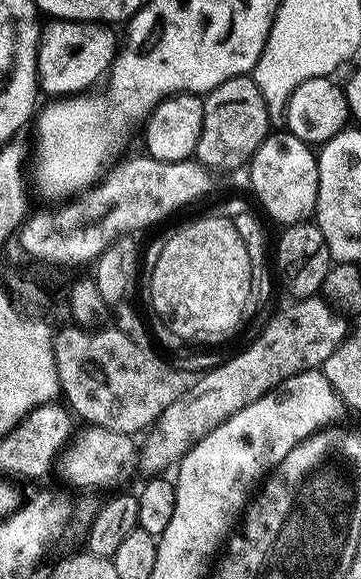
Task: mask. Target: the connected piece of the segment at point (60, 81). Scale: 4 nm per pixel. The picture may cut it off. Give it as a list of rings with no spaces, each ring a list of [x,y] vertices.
[[[51,18],[41,28],[38,45],[38,81],[50,97],[75,96],[109,72],[114,56],[120,50],[120,39],[109,26],[100,23],[82,23],[79,19]]]

